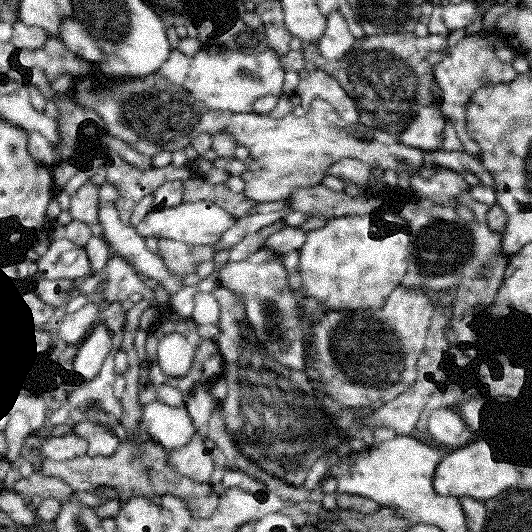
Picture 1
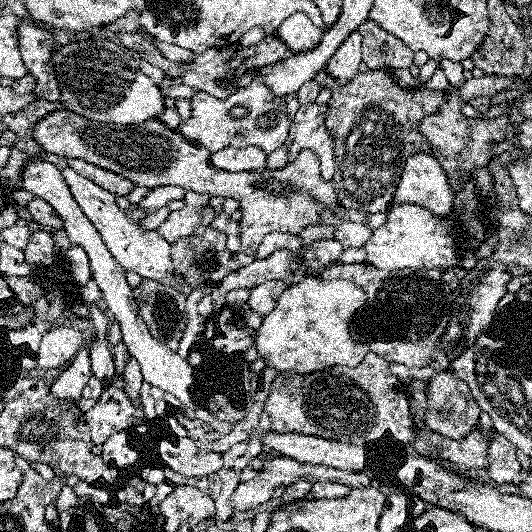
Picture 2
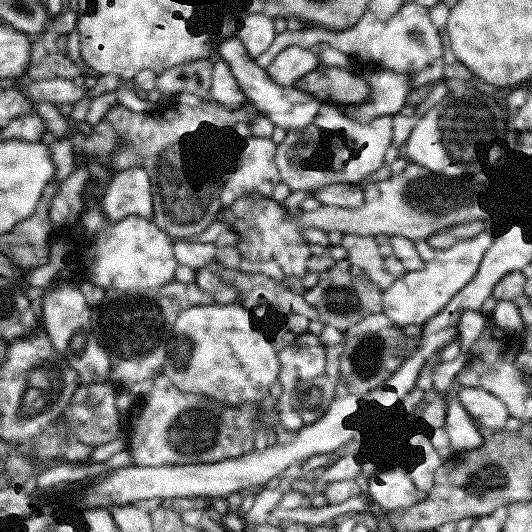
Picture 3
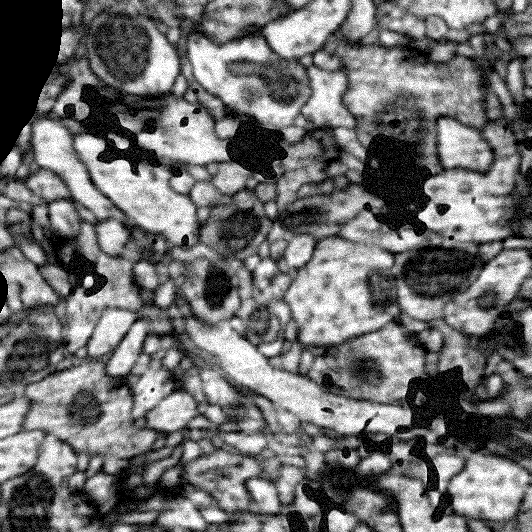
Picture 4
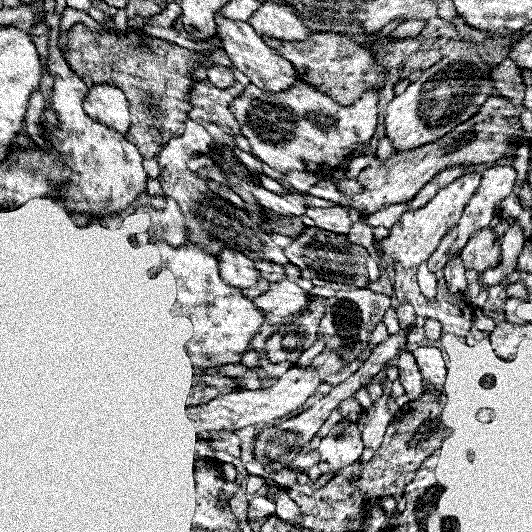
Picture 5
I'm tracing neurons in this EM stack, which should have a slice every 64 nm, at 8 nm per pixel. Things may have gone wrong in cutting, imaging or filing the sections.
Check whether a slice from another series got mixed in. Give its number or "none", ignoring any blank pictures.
none

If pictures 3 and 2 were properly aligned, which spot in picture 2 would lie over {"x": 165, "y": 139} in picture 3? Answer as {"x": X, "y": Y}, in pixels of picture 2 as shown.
{"x": 395, "y": 114}

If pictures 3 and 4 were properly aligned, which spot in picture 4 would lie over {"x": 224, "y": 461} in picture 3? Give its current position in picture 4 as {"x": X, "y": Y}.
{"x": 342, "y": 399}

